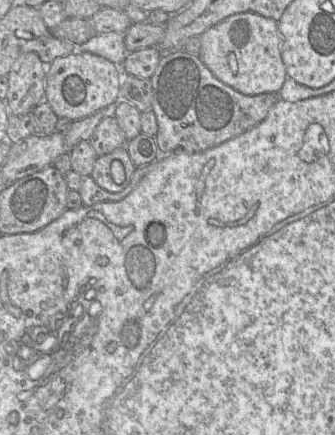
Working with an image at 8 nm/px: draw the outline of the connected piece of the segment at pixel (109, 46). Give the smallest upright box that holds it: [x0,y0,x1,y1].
[75,33,129,66]

